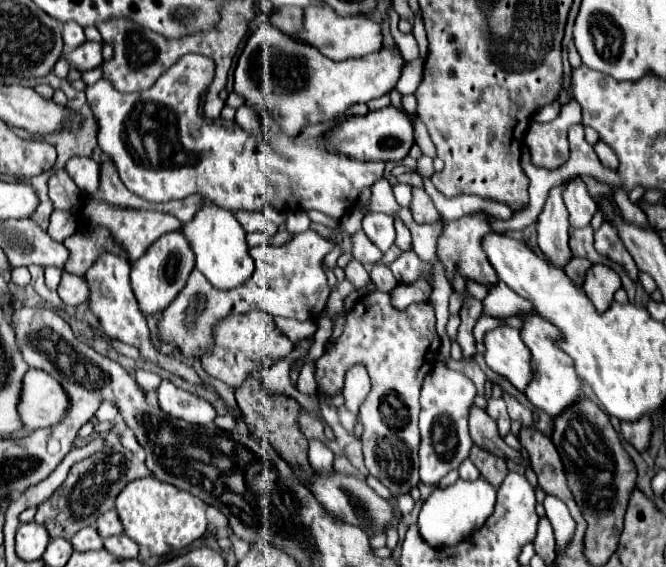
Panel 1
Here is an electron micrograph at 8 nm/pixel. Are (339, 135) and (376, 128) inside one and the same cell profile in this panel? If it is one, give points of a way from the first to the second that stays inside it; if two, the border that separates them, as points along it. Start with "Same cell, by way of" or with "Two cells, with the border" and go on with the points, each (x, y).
Same cell, by way of (358, 128)

